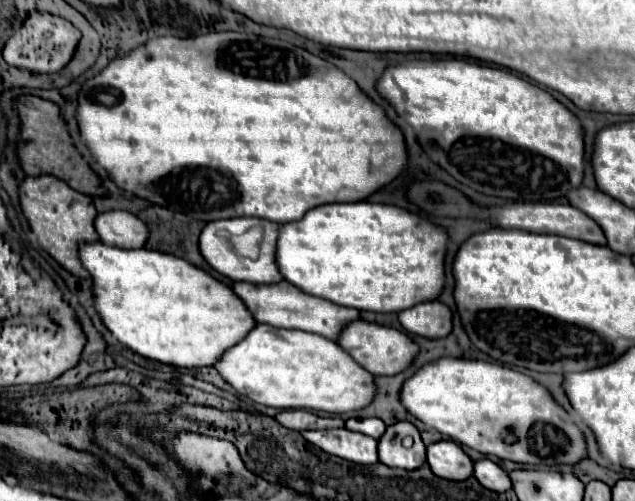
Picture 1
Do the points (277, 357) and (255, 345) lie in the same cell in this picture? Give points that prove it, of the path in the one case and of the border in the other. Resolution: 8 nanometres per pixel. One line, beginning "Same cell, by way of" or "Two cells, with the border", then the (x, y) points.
Same cell, by way of (263, 352)

